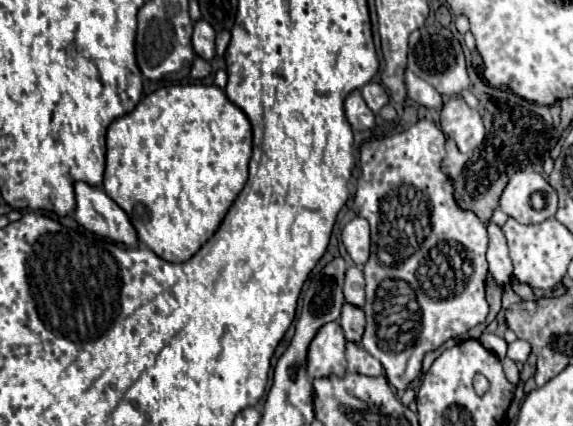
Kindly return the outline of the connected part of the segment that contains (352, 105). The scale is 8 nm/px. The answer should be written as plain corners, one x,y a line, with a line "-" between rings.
353,90
345,100
345,116
353,130
369,130
375,126
375,112
365,104
359,90

